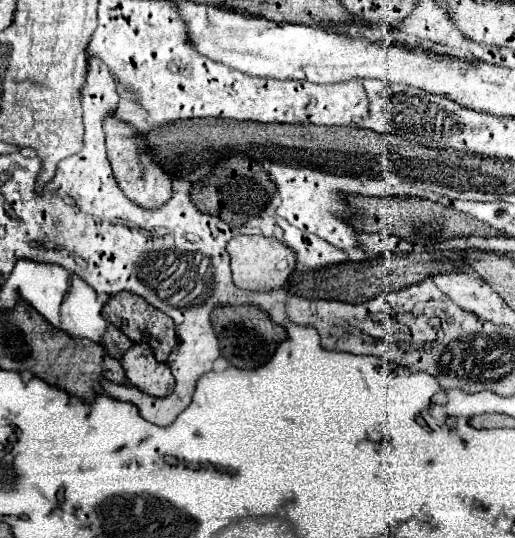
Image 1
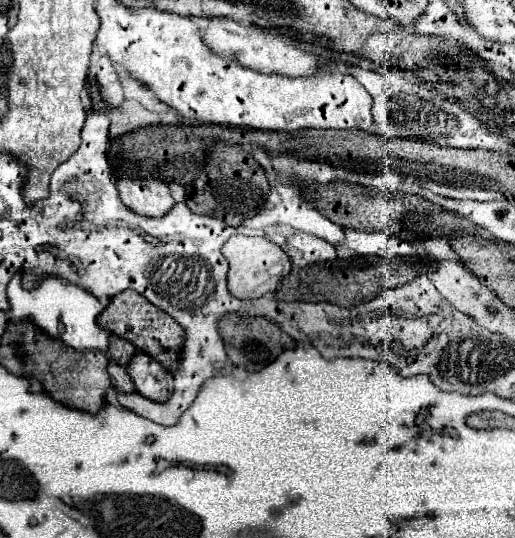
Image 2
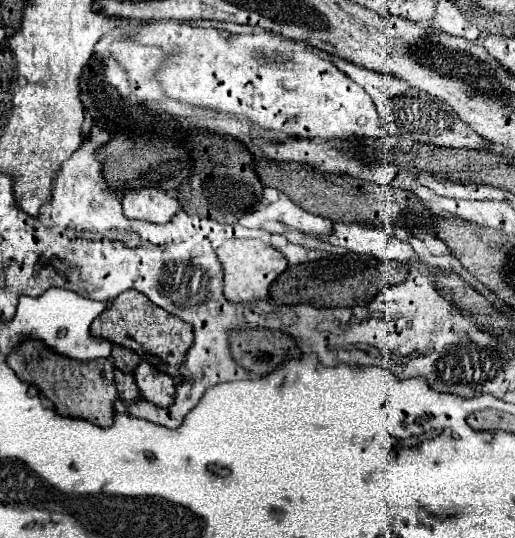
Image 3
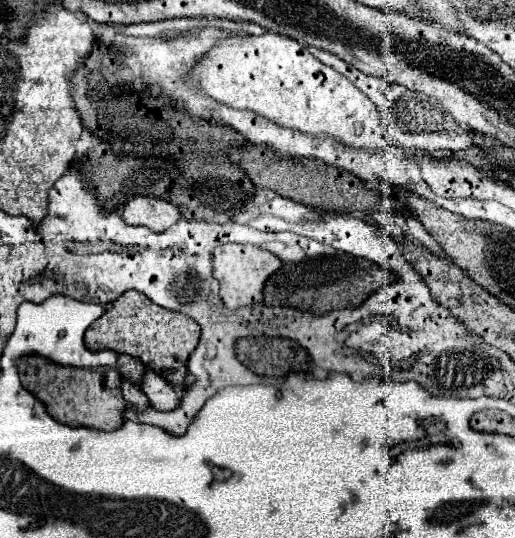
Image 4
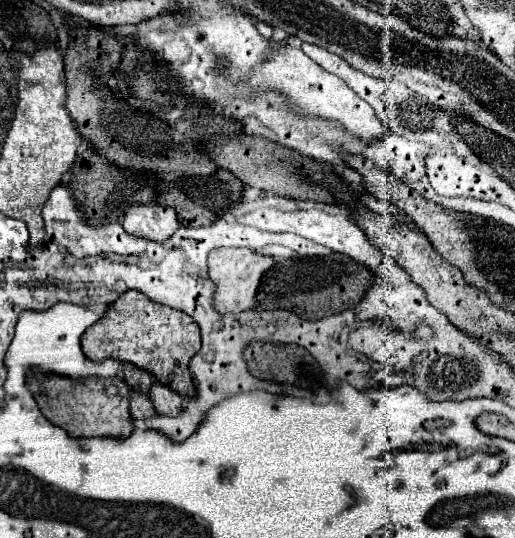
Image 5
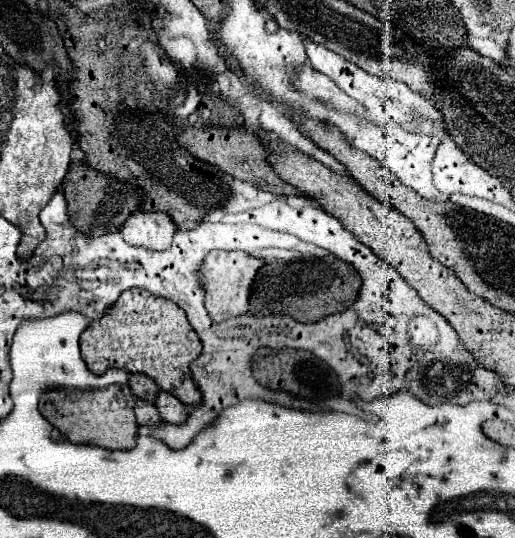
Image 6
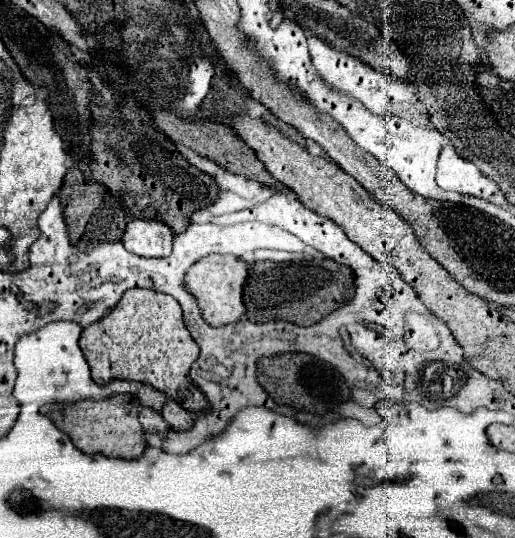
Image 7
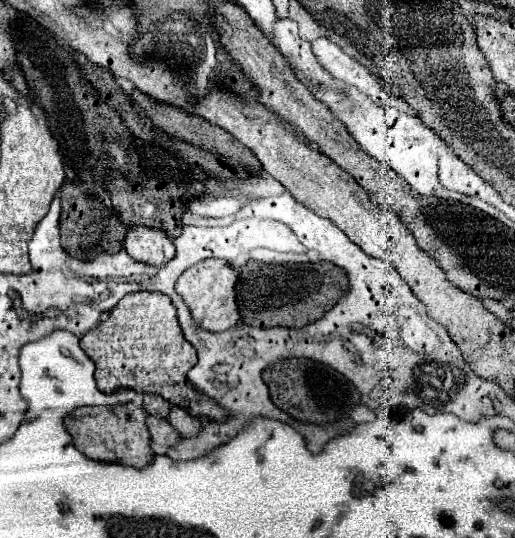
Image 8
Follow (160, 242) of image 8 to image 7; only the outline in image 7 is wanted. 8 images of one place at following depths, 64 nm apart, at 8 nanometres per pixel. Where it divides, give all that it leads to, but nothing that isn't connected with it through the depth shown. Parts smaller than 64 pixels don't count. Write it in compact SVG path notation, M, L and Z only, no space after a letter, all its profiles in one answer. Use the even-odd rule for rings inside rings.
M132 220L126 226L122 242L124 248L136 256L164 258L172 252L172 230L158 220Z

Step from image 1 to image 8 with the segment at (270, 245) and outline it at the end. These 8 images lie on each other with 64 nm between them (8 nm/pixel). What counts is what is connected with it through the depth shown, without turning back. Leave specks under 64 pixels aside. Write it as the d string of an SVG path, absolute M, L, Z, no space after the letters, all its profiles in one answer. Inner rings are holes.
M202 260L188 268L176 282L176 292L182 296L182 300L190 308L192 322L208 332L224 332L232 328L240 316L238 316L238 306L236 306L236 296L234 296L234 284L238 278L238 270L232 268L224 260Z

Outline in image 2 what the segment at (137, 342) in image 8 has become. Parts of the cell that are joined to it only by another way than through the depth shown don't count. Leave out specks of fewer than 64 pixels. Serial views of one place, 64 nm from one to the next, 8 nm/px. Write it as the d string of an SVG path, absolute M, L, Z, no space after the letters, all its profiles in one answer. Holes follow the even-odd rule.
M124 290L118 296L114 296L110 300L108 308L96 320L98 320L100 328L108 330L114 336L128 340L130 344L136 346L138 352L148 354L150 358L160 362L170 372L174 370L172 368L174 362L180 360L180 352L182 352L182 346L184 346L184 330L180 328L180 324L172 316L168 316L166 312L162 312L154 304L150 304L136 290Z

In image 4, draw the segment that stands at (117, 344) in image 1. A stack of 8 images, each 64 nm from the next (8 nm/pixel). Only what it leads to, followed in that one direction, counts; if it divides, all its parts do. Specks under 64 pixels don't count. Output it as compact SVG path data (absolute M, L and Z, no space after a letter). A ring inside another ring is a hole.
M118 356L118 370L120 370L124 380L130 380L132 384L140 386L142 376L146 372L146 366L140 360L132 358L132 356Z

